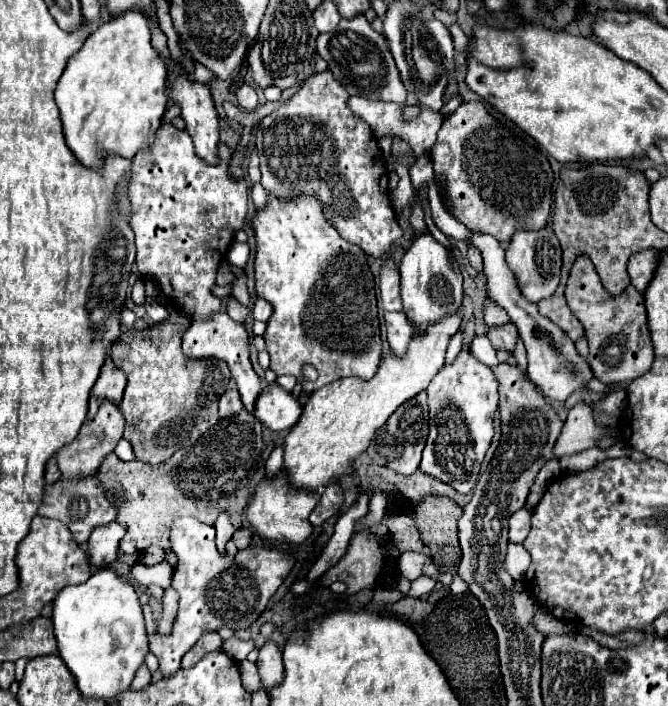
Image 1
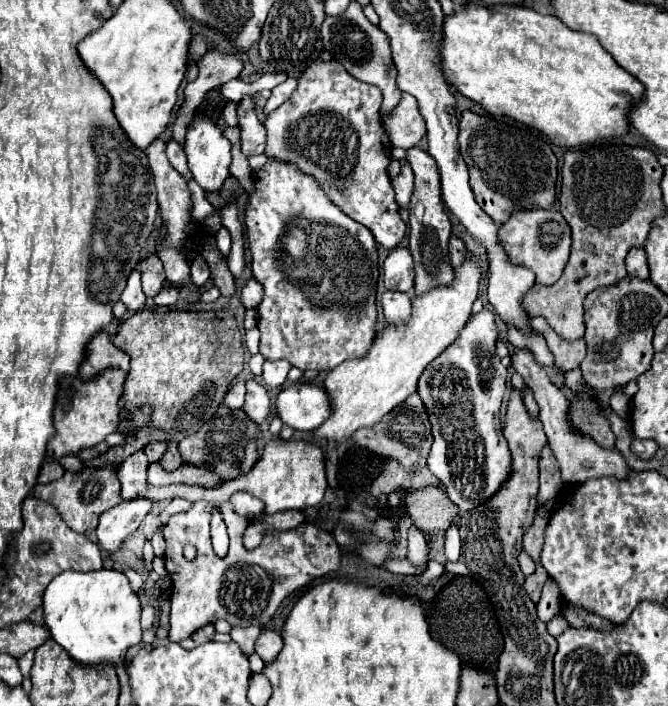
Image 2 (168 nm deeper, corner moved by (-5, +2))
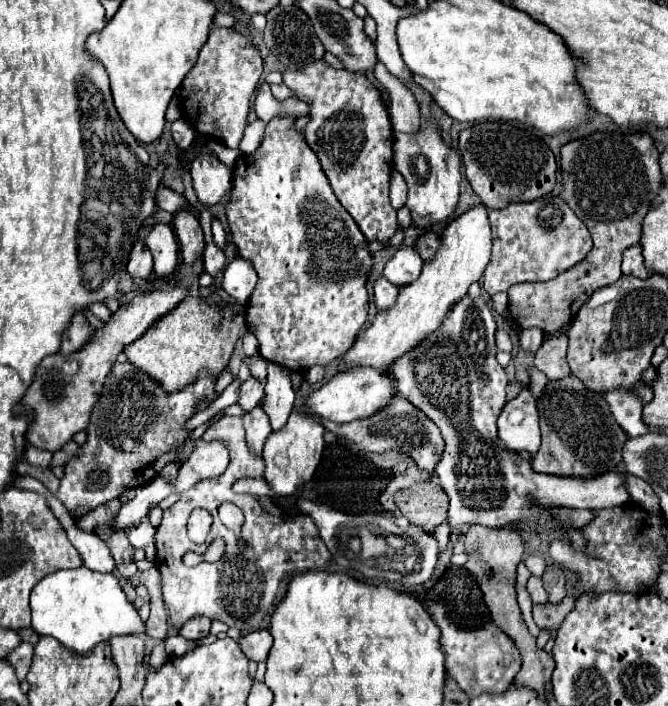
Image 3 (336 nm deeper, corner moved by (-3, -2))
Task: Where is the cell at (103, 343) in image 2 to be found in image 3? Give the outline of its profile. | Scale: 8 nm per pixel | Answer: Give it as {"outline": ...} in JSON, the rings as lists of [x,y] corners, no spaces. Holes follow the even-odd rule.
{"outline":[[[75,312],[69,322],[69,328],[65,328],[65,332],[61,334],[61,354],[71,354],[73,350],[79,350],[91,336],[93,328],[85,320],[83,312]]]}

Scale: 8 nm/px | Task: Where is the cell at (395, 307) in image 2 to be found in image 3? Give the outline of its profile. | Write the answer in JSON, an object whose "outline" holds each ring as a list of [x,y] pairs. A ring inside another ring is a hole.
{"outline":[[[383,276],[375,280],[375,304],[377,310],[387,310],[387,306],[393,306],[395,298],[397,298],[397,286],[393,286],[389,280],[385,280]]]}

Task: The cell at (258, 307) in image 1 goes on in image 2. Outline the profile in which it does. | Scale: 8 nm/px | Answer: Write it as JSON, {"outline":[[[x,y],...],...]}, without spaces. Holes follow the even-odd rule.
{"outline":[[[249,280],[245,284],[245,288],[241,290],[241,302],[245,304],[245,308],[249,310],[257,310],[259,308],[259,302],[263,300],[263,286],[257,282],[257,280]]]}

